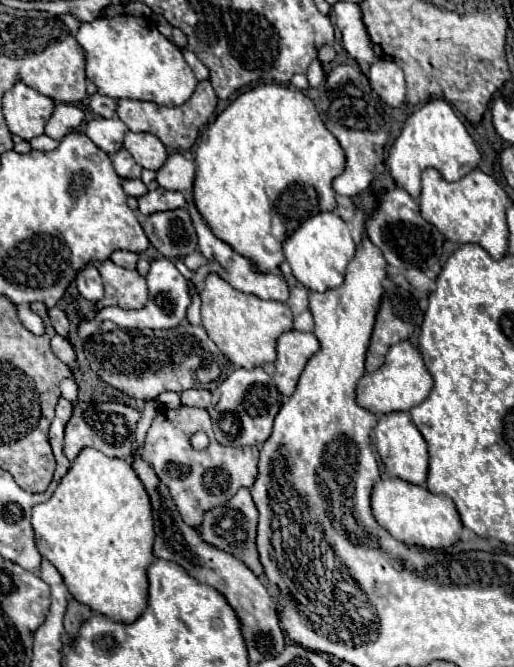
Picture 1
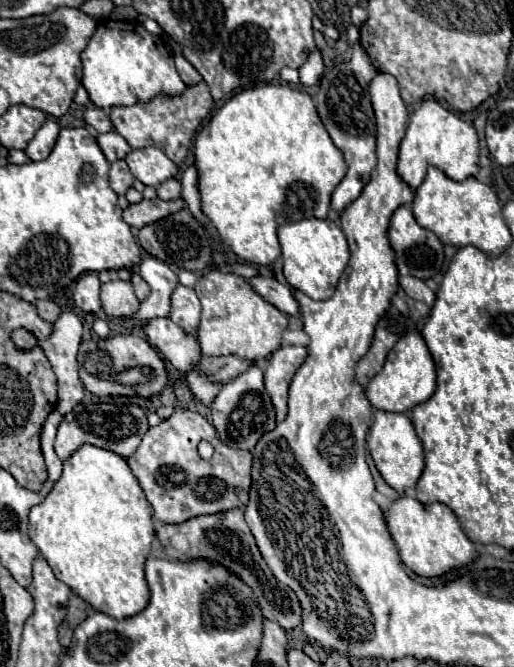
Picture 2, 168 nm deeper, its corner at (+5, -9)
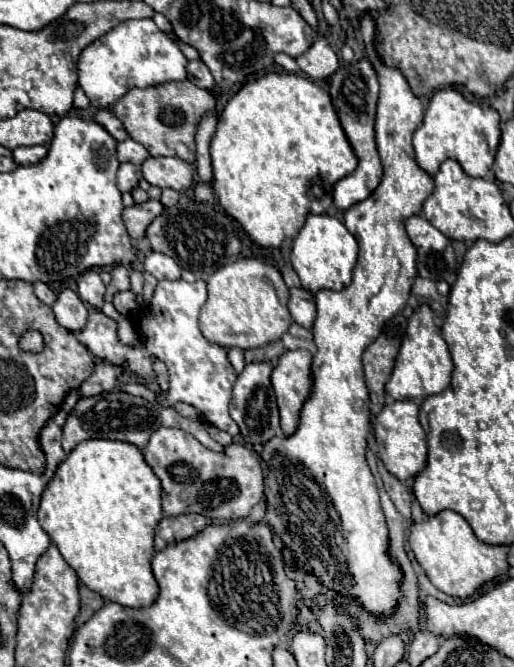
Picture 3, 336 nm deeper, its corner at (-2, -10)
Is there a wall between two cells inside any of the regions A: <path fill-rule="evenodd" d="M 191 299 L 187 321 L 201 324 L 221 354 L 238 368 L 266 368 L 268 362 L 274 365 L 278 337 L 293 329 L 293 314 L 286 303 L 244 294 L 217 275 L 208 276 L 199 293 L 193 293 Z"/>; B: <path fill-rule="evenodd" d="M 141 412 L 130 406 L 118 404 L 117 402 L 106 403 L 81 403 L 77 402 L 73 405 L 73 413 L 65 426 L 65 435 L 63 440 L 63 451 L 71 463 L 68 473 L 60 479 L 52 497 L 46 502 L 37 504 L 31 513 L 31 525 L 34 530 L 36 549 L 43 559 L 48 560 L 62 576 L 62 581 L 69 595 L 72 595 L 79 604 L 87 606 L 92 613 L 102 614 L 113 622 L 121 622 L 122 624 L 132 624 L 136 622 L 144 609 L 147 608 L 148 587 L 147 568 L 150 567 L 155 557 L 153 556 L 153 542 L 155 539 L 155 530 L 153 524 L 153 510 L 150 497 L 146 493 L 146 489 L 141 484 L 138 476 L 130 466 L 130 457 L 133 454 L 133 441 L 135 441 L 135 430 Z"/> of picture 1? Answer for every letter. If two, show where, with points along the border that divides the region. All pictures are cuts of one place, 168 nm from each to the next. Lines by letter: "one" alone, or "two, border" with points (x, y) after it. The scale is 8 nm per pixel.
A: two, border (199, 293), (200, 308), (200, 323)
B: two, border (129, 461), (110, 457), (93, 447), (86, 447), (73, 460), (73, 463)

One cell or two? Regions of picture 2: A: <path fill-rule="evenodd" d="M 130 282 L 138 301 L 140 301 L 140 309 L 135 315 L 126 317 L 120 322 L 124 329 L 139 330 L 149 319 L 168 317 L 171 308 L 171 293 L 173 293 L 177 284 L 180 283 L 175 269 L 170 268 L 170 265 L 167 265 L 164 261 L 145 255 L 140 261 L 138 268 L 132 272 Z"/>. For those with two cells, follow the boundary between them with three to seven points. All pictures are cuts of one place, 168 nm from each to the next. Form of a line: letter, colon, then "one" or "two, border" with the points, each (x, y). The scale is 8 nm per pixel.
A: two, border (136, 270), (150, 289), (148, 295), (140, 302)

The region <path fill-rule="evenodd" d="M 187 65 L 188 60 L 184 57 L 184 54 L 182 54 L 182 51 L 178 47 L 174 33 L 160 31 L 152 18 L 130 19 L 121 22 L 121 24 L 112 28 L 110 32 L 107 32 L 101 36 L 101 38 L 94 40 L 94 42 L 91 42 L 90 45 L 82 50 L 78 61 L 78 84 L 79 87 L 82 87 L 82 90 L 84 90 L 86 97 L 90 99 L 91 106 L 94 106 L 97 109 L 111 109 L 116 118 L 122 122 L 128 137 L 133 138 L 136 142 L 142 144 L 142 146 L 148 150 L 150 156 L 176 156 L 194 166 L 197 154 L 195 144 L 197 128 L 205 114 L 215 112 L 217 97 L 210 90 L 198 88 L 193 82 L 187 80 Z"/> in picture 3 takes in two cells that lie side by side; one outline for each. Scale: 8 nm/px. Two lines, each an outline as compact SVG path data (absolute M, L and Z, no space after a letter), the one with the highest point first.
M152 18L121 22L79 55L78 84L91 106L111 109L131 88L146 89L166 82L187 79L188 60L178 47L174 33L162 32Z
M185 79L146 89L131 88L111 110L122 122L128 137L142 144L150 156L176 156L194 166L197 128L205 114L215 112L216 99L210 90L198 88Z

